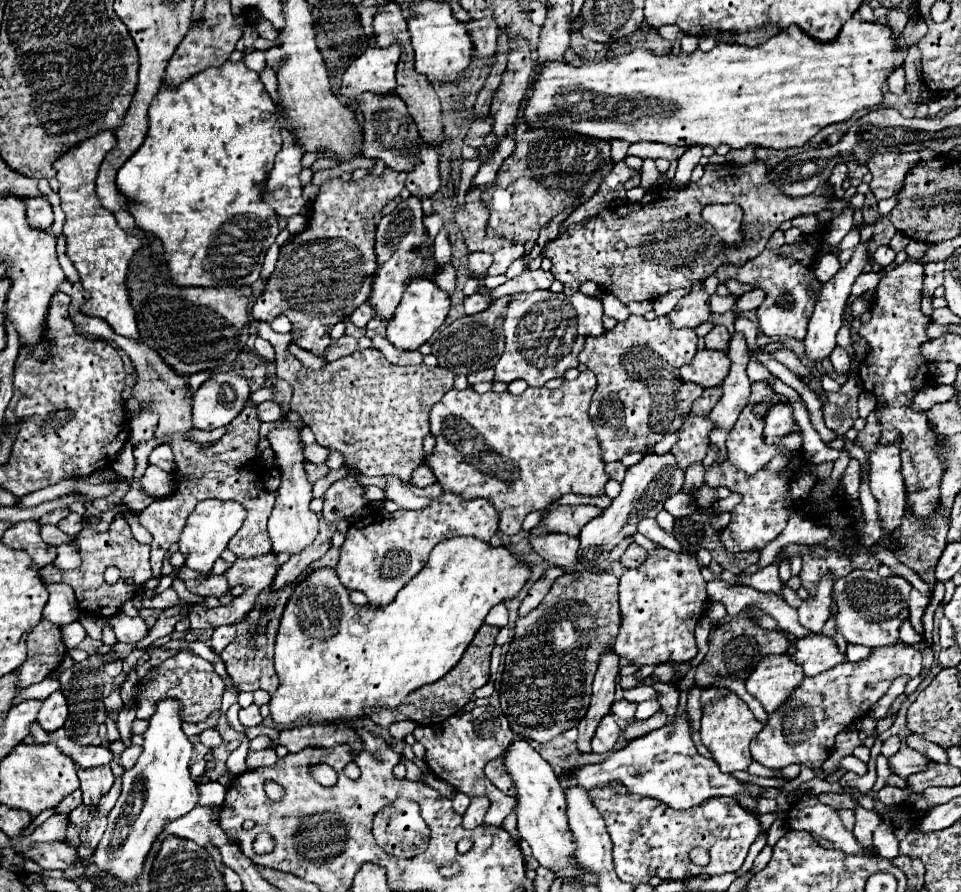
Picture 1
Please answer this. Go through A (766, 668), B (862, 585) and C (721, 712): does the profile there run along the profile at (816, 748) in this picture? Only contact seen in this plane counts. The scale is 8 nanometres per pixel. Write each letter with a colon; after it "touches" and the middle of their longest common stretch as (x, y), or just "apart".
A: touches (788, 697)
B: touches (884, 645)
C: touches (751, 742)

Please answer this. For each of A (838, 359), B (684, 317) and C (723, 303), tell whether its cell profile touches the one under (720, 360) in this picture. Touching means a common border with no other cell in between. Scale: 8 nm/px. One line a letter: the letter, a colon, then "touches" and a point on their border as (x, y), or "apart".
A: apart
B: apart
C: apart

